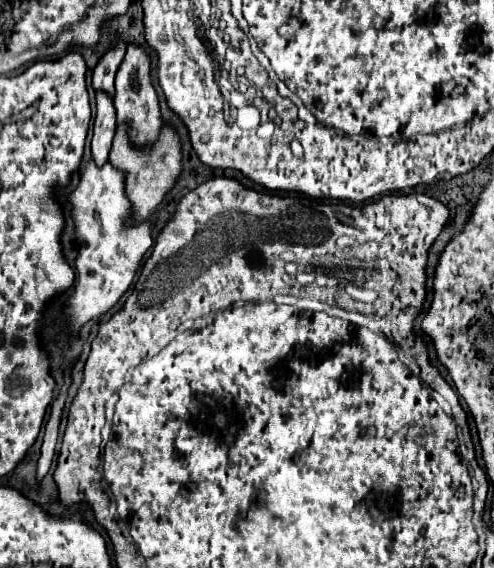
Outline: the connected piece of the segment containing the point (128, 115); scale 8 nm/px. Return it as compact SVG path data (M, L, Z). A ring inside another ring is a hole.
M137 42L127 44L125 58L115 76L115 98L113 100L115 100L115 108L117 108L117 122L119 124L129 122L129 126L131 126L129 136L131 136L133 144L141 146L141 144L153 142L159 136L159 128L161 128L163 120L161 120L161 110L159 110L159 96L151 82L151 56Z

